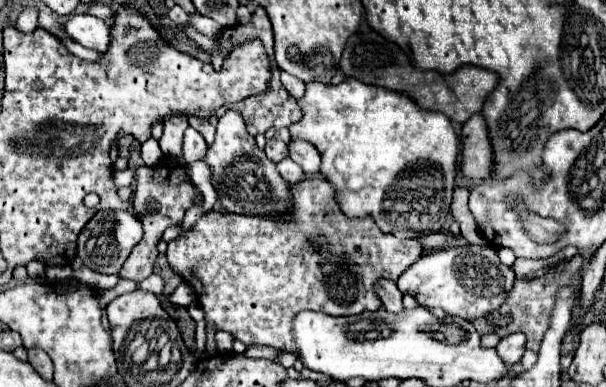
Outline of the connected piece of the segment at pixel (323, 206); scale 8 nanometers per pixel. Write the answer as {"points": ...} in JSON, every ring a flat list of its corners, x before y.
{"points":[[305,179,291,185,291,207,279,217,207,211,191,229,181,227,181,235,167,243,167,261,193,287,207,327,231,333,247,347,269,345,281,351,293,351,289,321,297,311,313,309,335,317,359,315,367,309,367,287,371,287,373,311,377,311,381,309,381,299,373,287,381,279,397,281,419,257,421,243,417,237,397,239,391,233,383,233,371,215,361,219,347,217,335,199,335,187,327,179]]}

